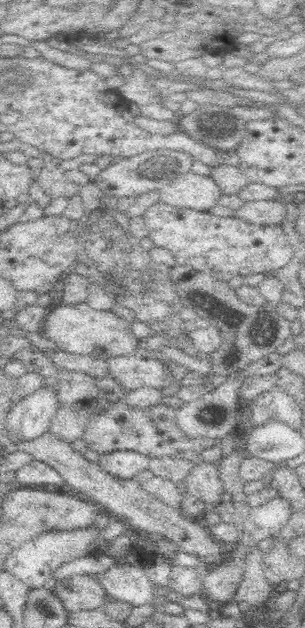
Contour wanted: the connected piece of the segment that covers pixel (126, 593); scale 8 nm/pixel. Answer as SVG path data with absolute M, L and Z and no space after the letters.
M116 564L105 572L93 574L102 589L114 600L126 602L128 605L152 605L156 594L154 582L144 574L142 567L127 564Z

